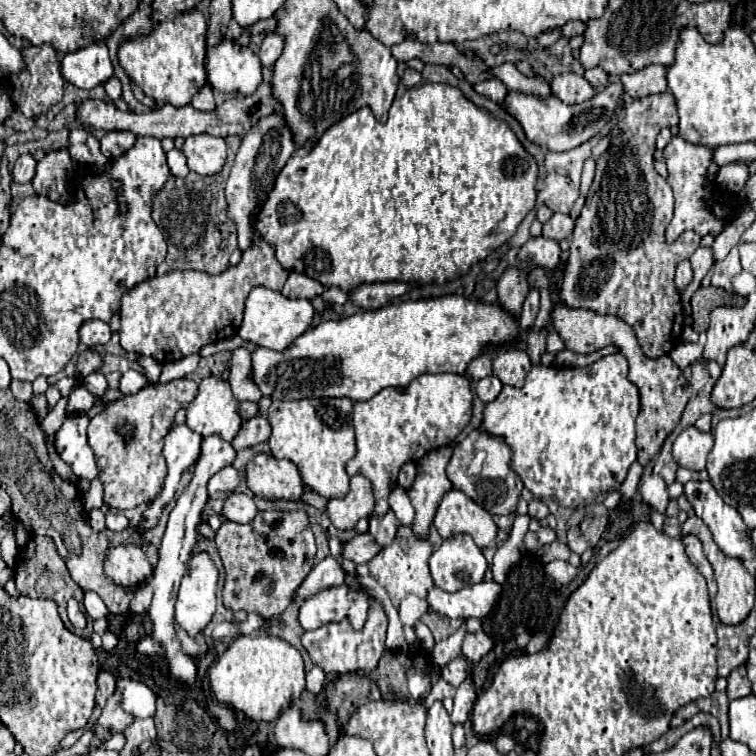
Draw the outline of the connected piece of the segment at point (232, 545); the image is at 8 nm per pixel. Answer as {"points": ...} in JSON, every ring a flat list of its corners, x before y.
{"points":[[259,511,251,523,231,523,223,521,215,535,215,545,225,567,225,585,223,585,223,605,231,611,245,609,247,613,261,613,265,619,271,619,287,609,293,601,295,591,303,579,313,569,315,559,315,539,311,533,311,523,307,511]]}

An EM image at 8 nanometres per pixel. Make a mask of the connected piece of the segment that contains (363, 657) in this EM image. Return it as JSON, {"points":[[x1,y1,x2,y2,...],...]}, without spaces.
{"points":[[369,597,369,617,363,625,363,629,355,631,349,623,349,619,341,619,337,623,327,623,315,631,305,631,301,637,301,643,305,651,309,653,311,661,319,665,327,675,345,675,345,673,371,673,379,659,385,653,385,631,387,631,387,615,383,609,383,603,375,597]]}

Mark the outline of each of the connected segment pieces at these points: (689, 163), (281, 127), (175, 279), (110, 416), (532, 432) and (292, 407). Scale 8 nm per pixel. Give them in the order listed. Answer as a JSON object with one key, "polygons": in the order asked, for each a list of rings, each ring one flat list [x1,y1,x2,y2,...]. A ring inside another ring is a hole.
{"polygons":[[[673,137,671,143,665,147,663,159,669,169,667,183,671,185,673,195,675,195,675,213,673,213,671,223,667,225,667,243,675,241,685,229,693,229,699,235,707,235,707,233,719,235,731,221,733,211,735,211,735,201,733,201,731,193,719,191,715,187,715,181,709,179,709,169,713,167,711,155,713,155,713,151,709,147,693,145,681,137],[707,199,715,201,717,211,715,211,715,205,707,203]],[[273,113,267,117,261,117,241,139,239,151,235,155,235,163,231,169,231,175,227,179,225,195,227,195,227,213,237,225,239,235,239,249,245,251,251,245,251,221,255,219,255,213,259,211,259,205,263,205,263,197,271,191,271,185,275,177,279,175,279,169,287,163,291,153,295,151,295,137,291,127,285,121,283,113]],[[253,241,253,245,243,253,241,263,235,267,229,267,221,275,209,275,209,273,201,273,201,271,171,271,161,277,147,279,147,281,135,285,135,289,129,289,121,299,121,311,119,311,121,347,129,353,133,351,137,355,149,355,161,363,165,361,165,353,167,353,167,363,179,361,181,357,187,357,193,353,199,353,201,347,227,339,237,333,237,329,241,325,245,299,253,287,265,285,267,289,281,291,287,281,287,275,289,273,279,265,279,261,275,261,271,247,263,245,263,241]],[[173,379,165,385,151,383,157,387,143,387,135,395,127,395,119,401,107,403,105,411,95,415,89,423,89,445,95,451,99,479,105,489,105,505,115,509,133,509,141,503,153,503,167,477,167,461,161,453,163,437,173,425,173,417,181,407,187,407,197,393,197,383,191,379],[121,425,131,425,133,435,125,439,117,433]],[[613,353,613,355,605,355,601,357,599,361,595,361,593,365,589,367,545,367,545,365,535,365,529,375,527,375,527,381,523,385,523,389,517,389,517,387,509,387,505,385,499,393,499,397,491,403,485,405,485,411,483,411,483,429,489,433,489,435,495,435,495,437,501,437,513,451,513,459,511,459,511,469,521,477,523,485,539,499,543,497,553,497,557,499,563,507,575,507,575,505,581,505,581,503,589,503,595,495,599,495,601,491,611,491,611,489,617,489,625,477,627,477,627,469,629,465,637,459,637,447,635,443,636,439,636,418,639,413,639,393,637,393,637,387,627,379,627,359,621,355,621,353]],[[299,399,299,401,273,401,269,407,269,423,273,427,273,433,269,437,271,453,277,459,289,459,297,465,301,481,319,493,325,499,341,499,349,493,349,475,345,471,345,465,349,459,355,457,355,431,351,423,353,413,353,401,351,399]]]}

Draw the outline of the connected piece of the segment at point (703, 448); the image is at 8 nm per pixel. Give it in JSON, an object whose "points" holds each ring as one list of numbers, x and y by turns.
{"points":[[691,425,691,427,683,429,679,433,679,437,675,439,673,457,681,467,687,467,693,471,703,471,711,445,713,445,713,435,703,433]]}

